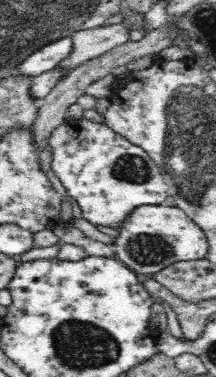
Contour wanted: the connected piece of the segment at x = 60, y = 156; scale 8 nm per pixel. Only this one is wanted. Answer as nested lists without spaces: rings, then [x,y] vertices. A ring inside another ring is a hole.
[[[84,117],[63,120],[53,129],[47,144],[51,148],[51,170],[78,206],[81,216],[93,224],[96,231],[117,236],[137,208],[163,205],[167,200],[168,183],[160,166],[143,148],[104,122],[93,122]]]

